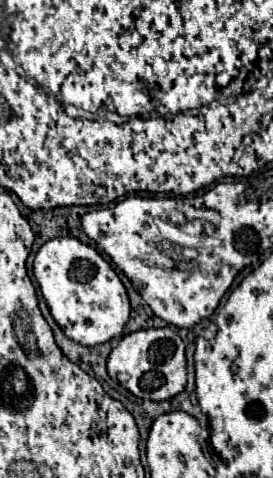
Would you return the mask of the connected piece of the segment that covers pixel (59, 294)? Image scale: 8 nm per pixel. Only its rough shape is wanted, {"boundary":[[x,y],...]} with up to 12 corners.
{"boundary":[[50,239],[32,271],[68,339],[124,331],[126,289],[96,249]]}

